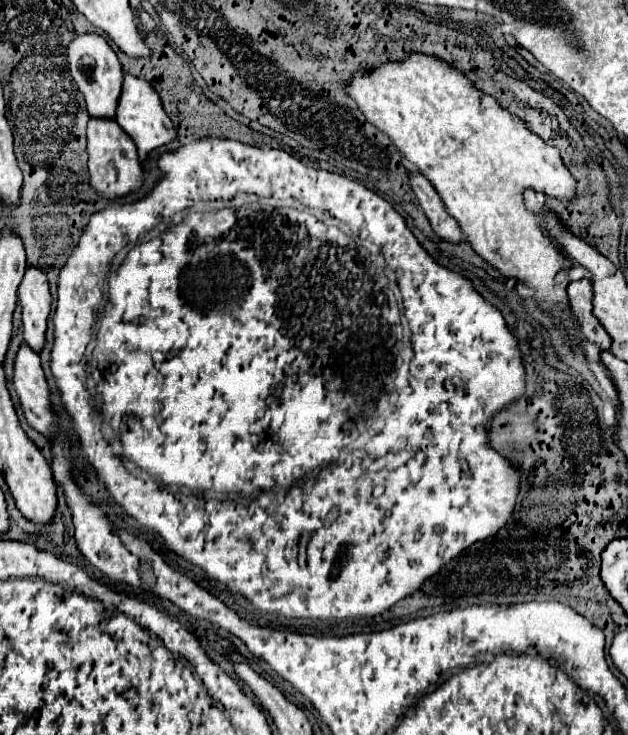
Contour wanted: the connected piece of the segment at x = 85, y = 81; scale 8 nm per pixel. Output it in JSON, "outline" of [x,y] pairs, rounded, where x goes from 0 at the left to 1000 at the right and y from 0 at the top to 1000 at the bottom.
{"outline":[[[132,45],[132,48],[119,50],[107,61],[107,91],[110,91],[110,99],[113,99],[123,121],[135,132],[142,156],[180,162],[186,135],[193,127],[193,113],[196,113],[196,91],[193,91],[186,72],[177,67],[174,56],[158,45]]]}

